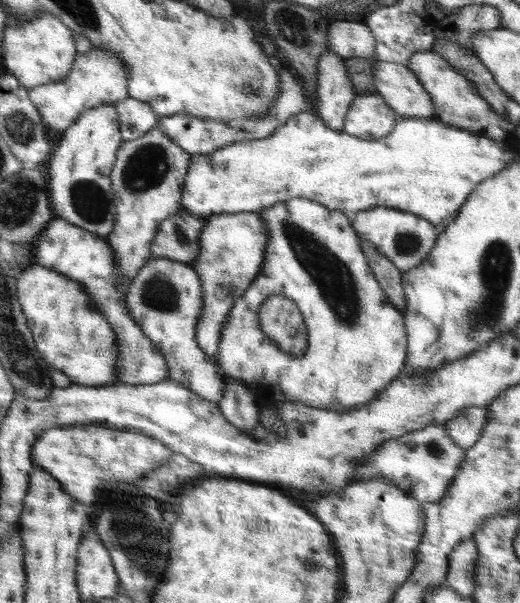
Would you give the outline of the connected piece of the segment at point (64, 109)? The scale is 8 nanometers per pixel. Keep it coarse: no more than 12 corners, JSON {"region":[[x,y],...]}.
{"region":[[91,46],[27,89],[58,141],[88,108],[128,97],[122,57]]}

